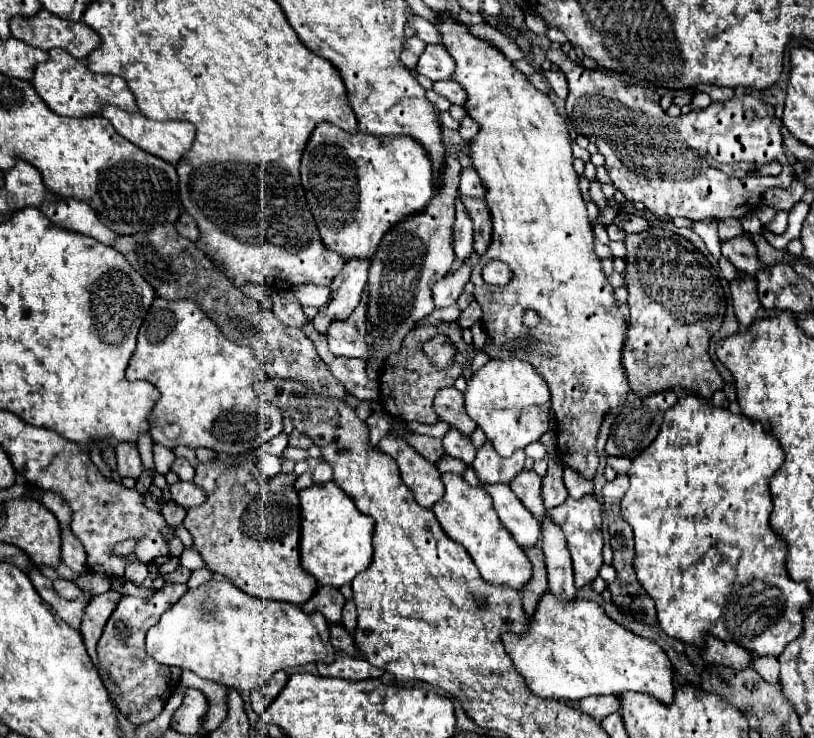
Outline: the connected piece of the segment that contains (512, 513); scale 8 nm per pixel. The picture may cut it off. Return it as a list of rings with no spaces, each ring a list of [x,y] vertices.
[[[482,485],[482,489],[492,497],[500,521],[512,533],[518,545],[532,547],[540,541],[540,521],[524,509],[508,485]]]

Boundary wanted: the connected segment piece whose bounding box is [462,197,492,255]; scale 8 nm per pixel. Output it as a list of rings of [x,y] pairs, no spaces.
[[[462,197],[462,203],[468,209],[468,215],[472,217],[474,251],[478,255],[484,255],[484,251],[490,245],[490,237],[492,237],[492,221],[490,221],[488,207],[484,205],[484,199],[476,199],[476,197]]]

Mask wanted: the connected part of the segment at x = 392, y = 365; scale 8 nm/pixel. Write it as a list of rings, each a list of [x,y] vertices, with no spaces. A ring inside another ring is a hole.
[[[444,323],[444,325],[426,325],[426,327],[416,327],[404,337],[400,351],[396,351],[392,357],[386,359],[386,365],[382,369],[380,377],[380,391],[382,391],[382,403],[384,409],[400,417],[404,421],[422,421],[422,423],[436,423],[438,415],[432,411],[432,401],[438,389],[450,387],[458,375],[462,375],[462,365],[474,357],[472,345],[466,345],[462,341],[462,333],[456,323]],[[434,335],[448,335],[450,343],[456,347],[456,357],[448,369],[434,369],[432,361],[424,353],[424,343],[430,341]]]

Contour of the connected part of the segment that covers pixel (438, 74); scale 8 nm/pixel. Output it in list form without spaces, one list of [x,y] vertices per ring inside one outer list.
[[[426,45],[414,71],[428,77],[430,81],[450,79],[454,73],[454,59],[442,45]]]

